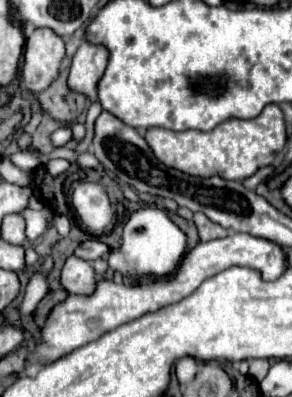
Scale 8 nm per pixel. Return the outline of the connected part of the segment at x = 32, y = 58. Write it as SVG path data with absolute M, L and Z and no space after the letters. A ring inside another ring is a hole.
M36 28L24 44L22 82L32 94L46 90L58 76L64 58L64 40L48 28Z

